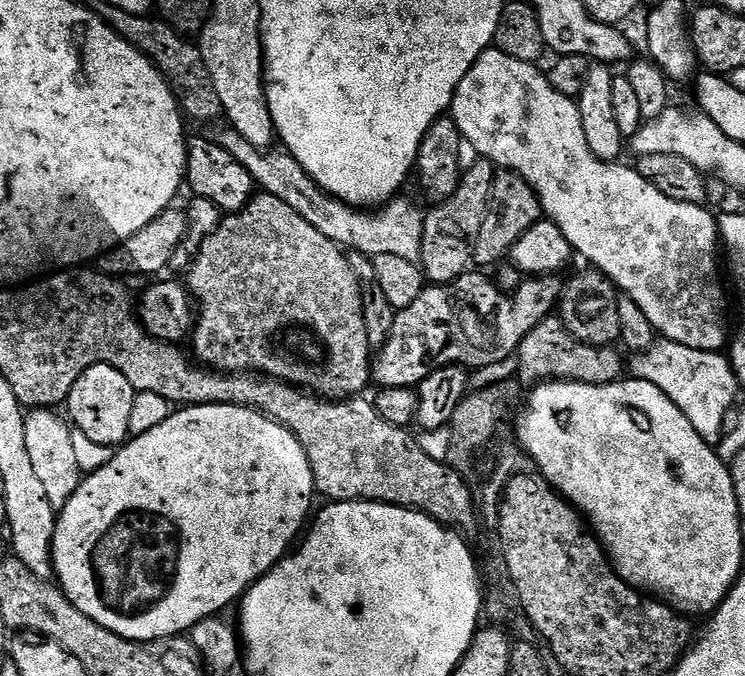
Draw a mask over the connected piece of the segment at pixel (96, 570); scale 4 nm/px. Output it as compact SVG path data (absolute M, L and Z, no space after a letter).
M240 404L184 406L173 411L172 416L162 422L162 426L157 426L141 436L131 437L113 455L112 460L102 466L102 470L89 472L81 479L70 502L66 502L66 506L58 512L56 534L52 539L54 576L57 581L60 579L60 591L75 608L86 618L92 618L98 626L106 626L106 630L122 638L139 644L180 638L191 633L192 627L198 622L223 613L223 608L230 607L232 603L235 605L256 581L262 579L275 564L279 564L289 555L290 549L297 543L298 537L309 523L308 511L312 508L312 496L316 495L310 458L302 442L298 442L298 438L294 438L294 434L286 426L274 422L254 408L243 408Z

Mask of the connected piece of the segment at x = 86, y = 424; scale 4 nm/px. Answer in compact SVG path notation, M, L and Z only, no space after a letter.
M99 364L90 366L90 370L86 370L82 378L78 378L78 382L74 382L66 401L66 409L72 415L71 423L75 431L86 434L90 442L115 449L129 439L130 413L136 394L130 382L126 382L126 378L118 370L114 370L114 366Z

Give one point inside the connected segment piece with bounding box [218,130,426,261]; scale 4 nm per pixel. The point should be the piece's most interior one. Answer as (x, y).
(397, 228)

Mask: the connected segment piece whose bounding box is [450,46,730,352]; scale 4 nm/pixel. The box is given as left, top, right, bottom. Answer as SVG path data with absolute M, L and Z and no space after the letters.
M493 46L487 52L476 59L474 66L462 78L462 82L456 91L456 97L452 100L450 109L450 119L458 126L461 137L465 141L472 143L472 148L476 151L477 157L489 160L497 169L511 170L519 174L523 180L536 192L536 197L540 199L540 206L543 215L549 220L553 220L566 234L572 248L589 260L593 269L599 270L604 275L611 278L612 283L627 299L635 302L650 318L650 322L656 327L657 333L665 340L673 340L682 346L690 346L694 350L703 352L719 352L729 343L728 336L728 304L724 301L724 284L720 281L720 256L722 260L722 241L720 239L720 229L717 217L711 216L707 212L704 204L687 204L686 202L674 202L674 198L666 198L662 190L658 190L652 184L642 178L642 174L636 171L635 167L624 165L624 162L605 162L599 160L588 151L586 142L586 130L582 130L582 118L580 117L580 105L573 97L566 94L558 94L554 86L550 86L547 75L543 71L539 72L536 64L518 62L518 58L510 58L510 54L501 52L499 48Z

